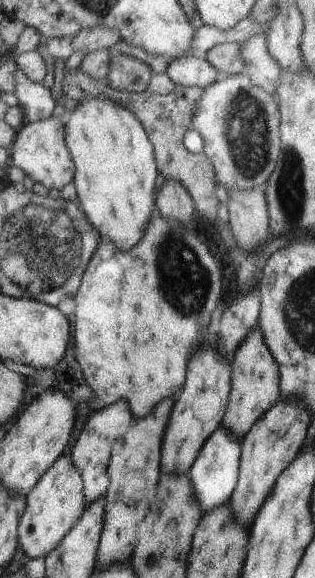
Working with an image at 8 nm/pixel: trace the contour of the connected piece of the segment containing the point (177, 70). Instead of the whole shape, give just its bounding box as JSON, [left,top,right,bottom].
[165,55,222,89]

